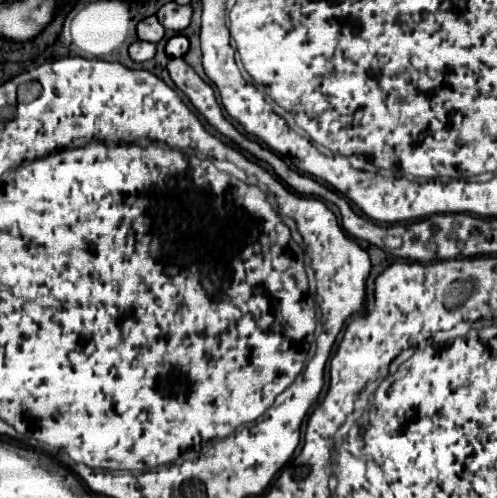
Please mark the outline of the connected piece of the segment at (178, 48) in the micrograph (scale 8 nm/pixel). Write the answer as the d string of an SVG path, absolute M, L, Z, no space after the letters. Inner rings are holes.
M176 34L174 38L168 40L168 44L166 44L166 54L168 54L170 58L182 58L186 52L188 52L188 38L186 38L186 36Z

